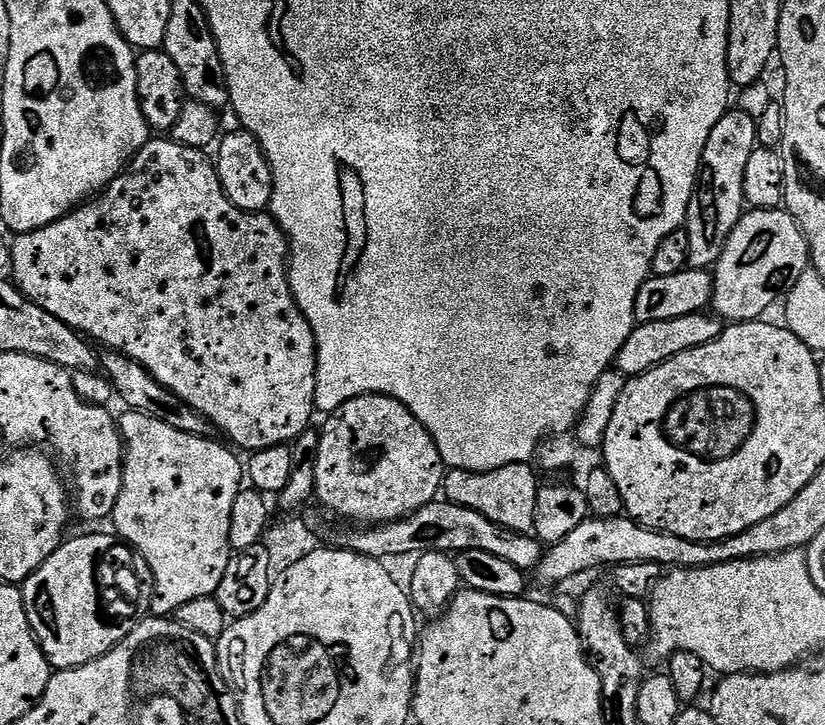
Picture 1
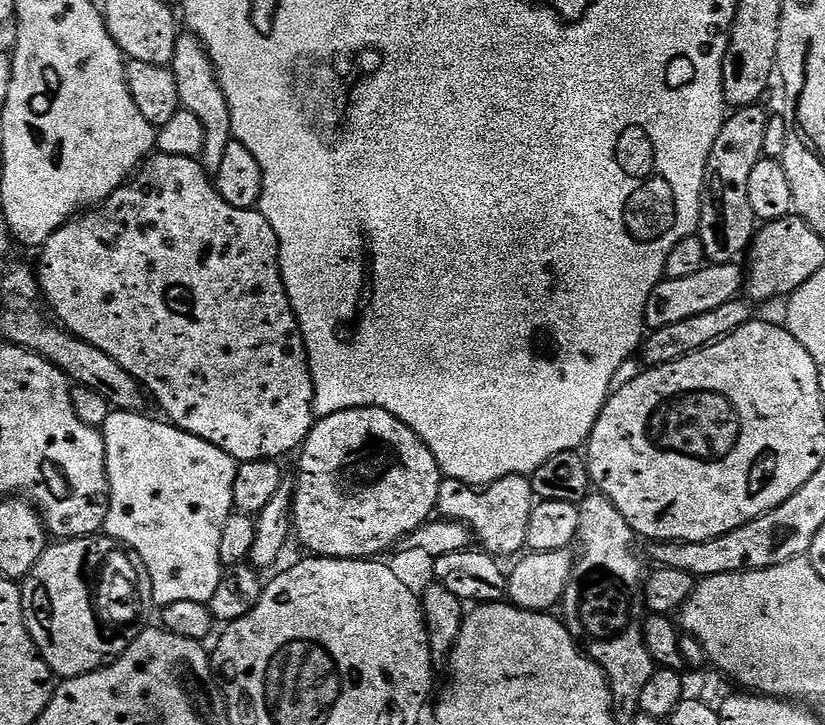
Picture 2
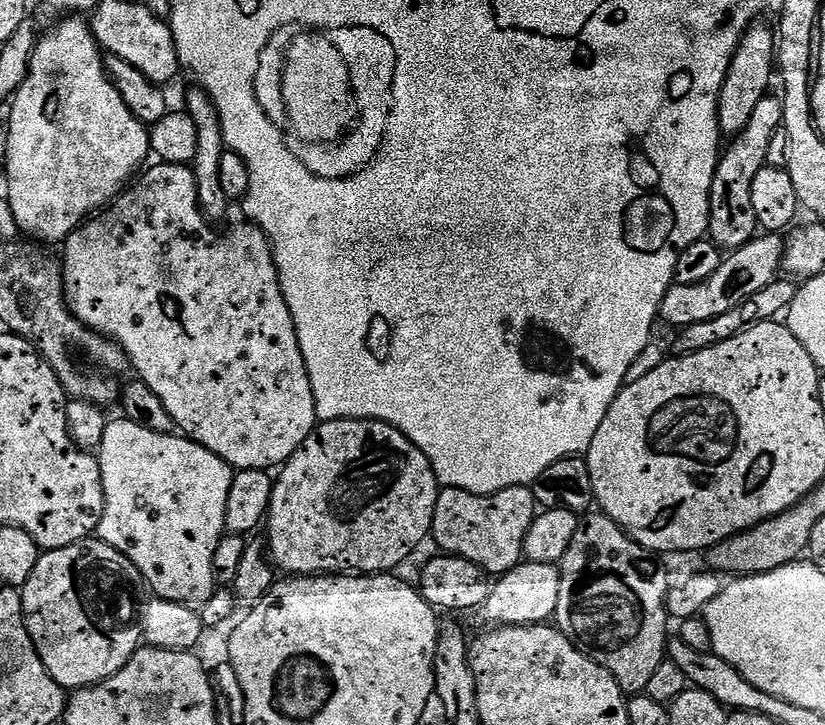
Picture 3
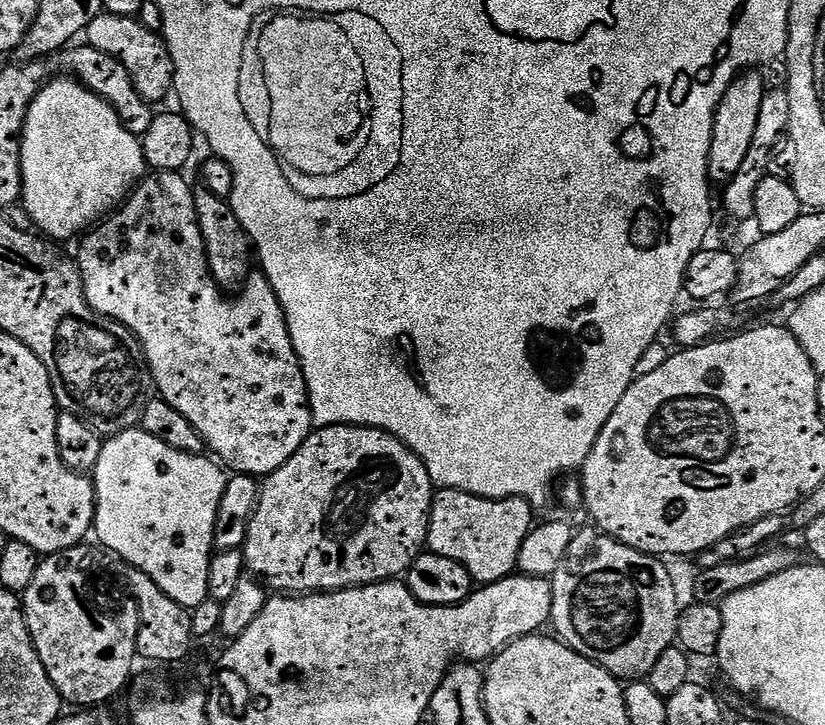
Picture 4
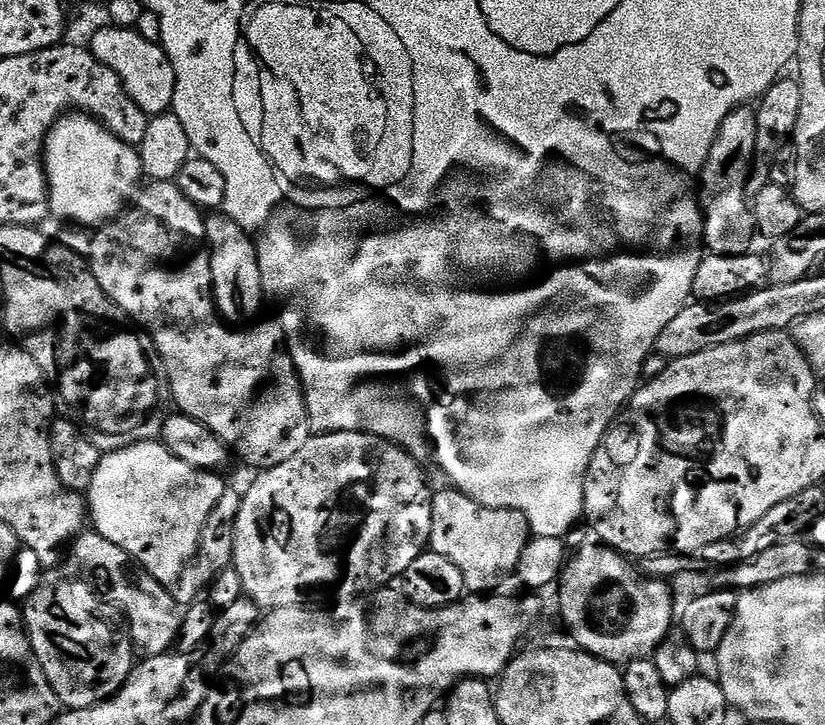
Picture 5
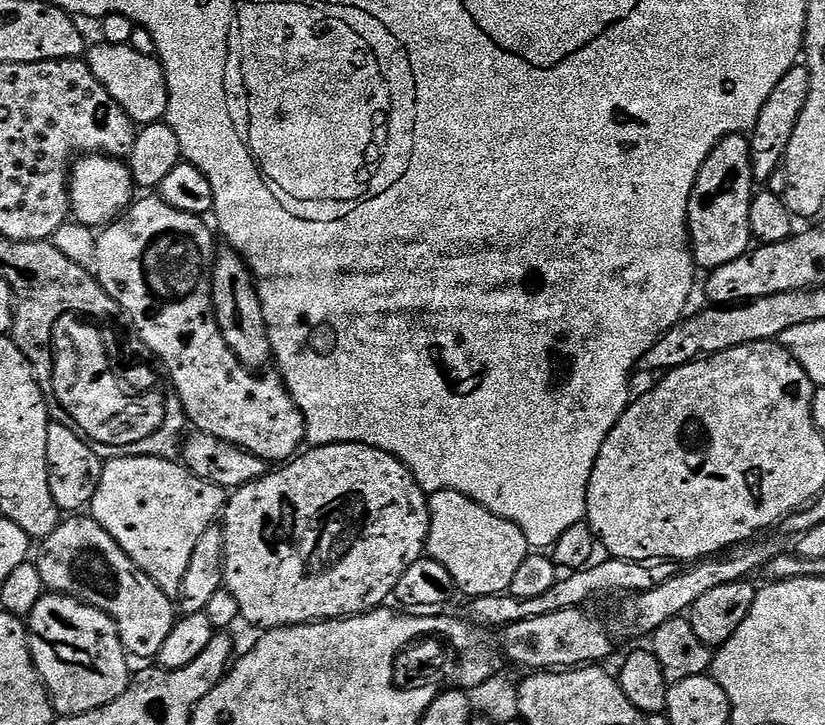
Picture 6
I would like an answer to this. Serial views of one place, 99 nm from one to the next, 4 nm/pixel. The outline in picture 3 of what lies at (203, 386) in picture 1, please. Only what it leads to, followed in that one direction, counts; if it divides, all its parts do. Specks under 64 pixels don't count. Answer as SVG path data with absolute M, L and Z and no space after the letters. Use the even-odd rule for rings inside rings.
M156 162L153 165L144 177L141 175L131 187L121 192L111 204L107 205L102 214L81 224L68 235L67 240L63 241L64 301L68 304L68 309L87 328L92 328L101 336L108 337L126 353L131 371L136 372L138 379L146 382L146 386L150 386L150 390L154 390L158 398L162 398L162 406L166 406L173 425L189 440L218 454L218 458L222 458L234 470L279 469L299 450L300 444L306 442L306 438L314 431L318 421L314 406L314 390L310 386L306 362L298 346L294 318L286 306L280 275L276 269L276 262L272 259L272 243L269 242L265 232L251 222L238 225L229 236L219 236L212 229L215 227L208 217L202 214L196 179L191 167L186 164L163 162Z

